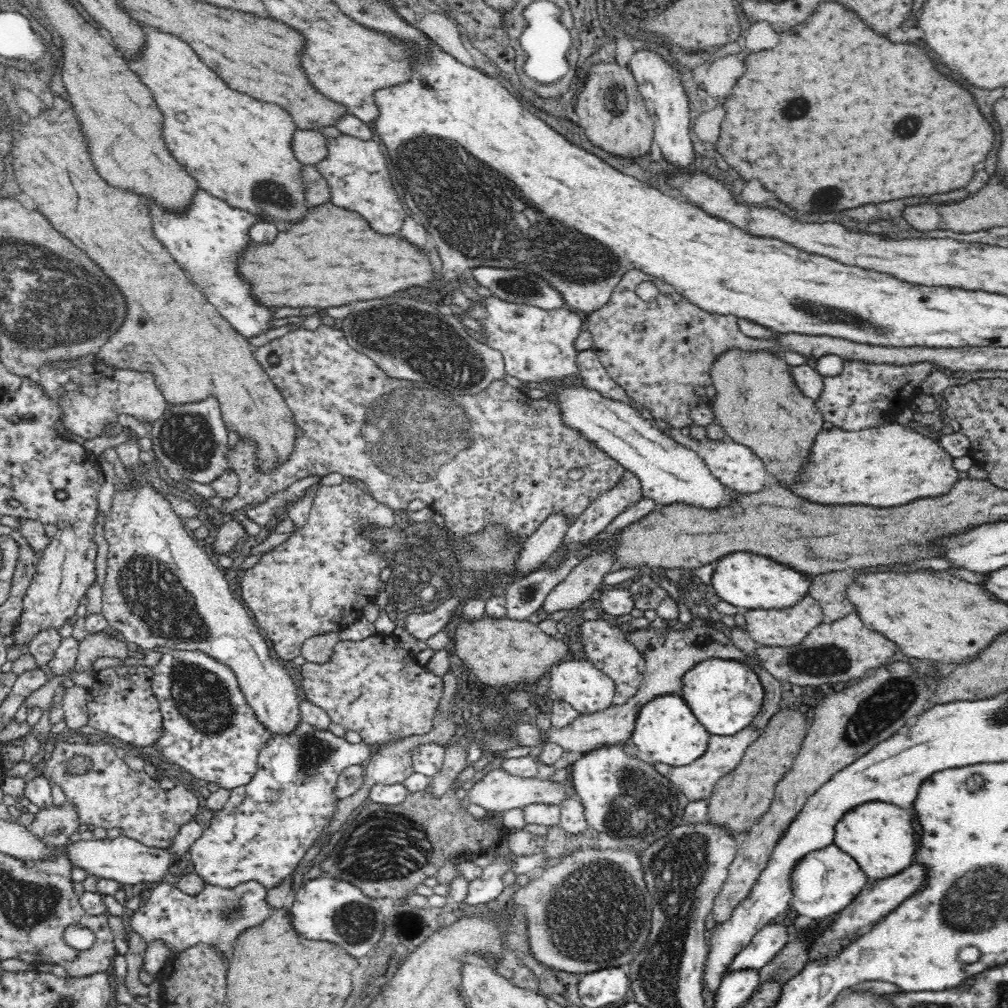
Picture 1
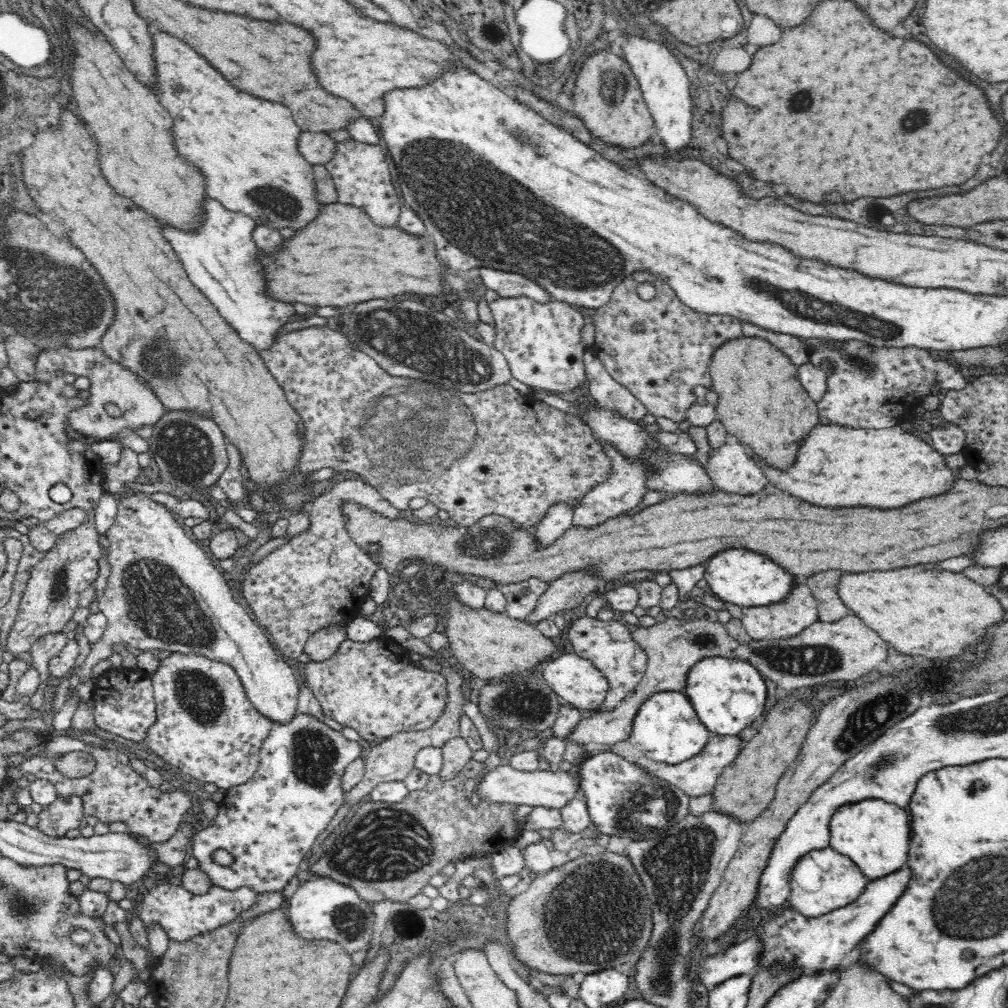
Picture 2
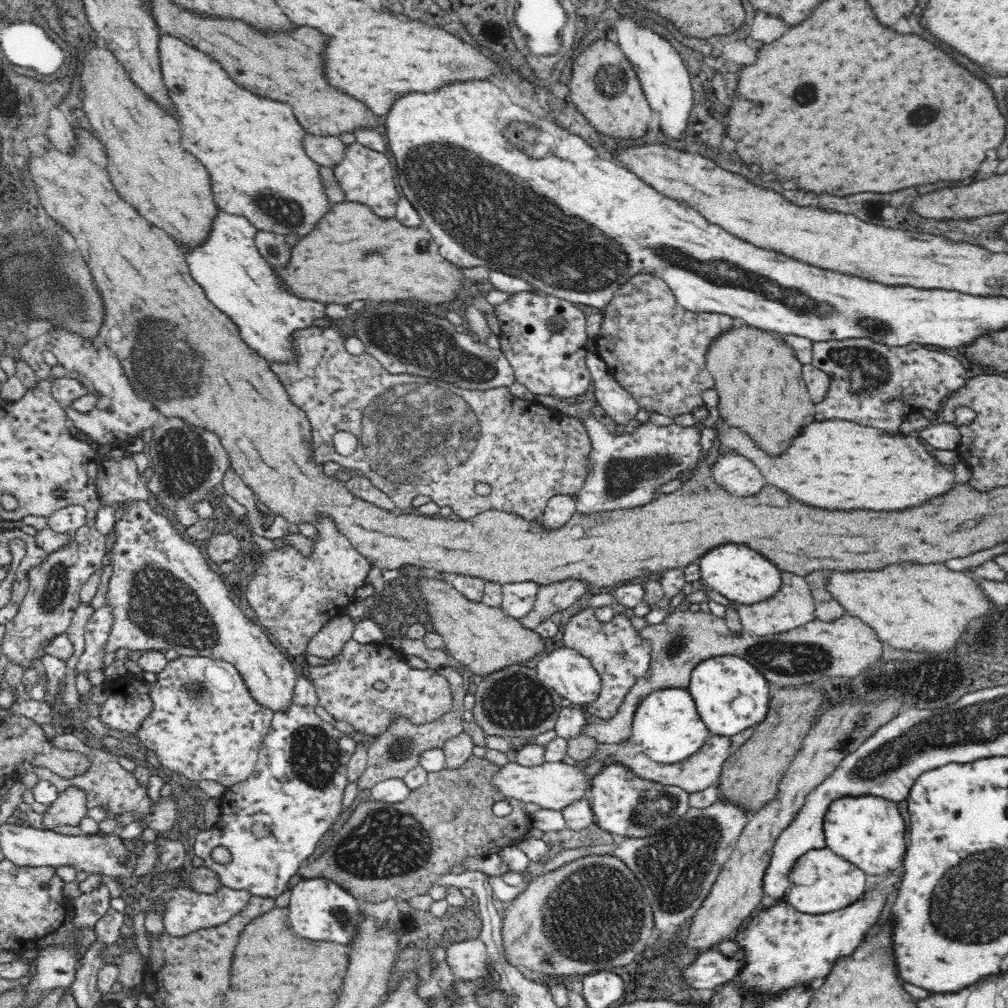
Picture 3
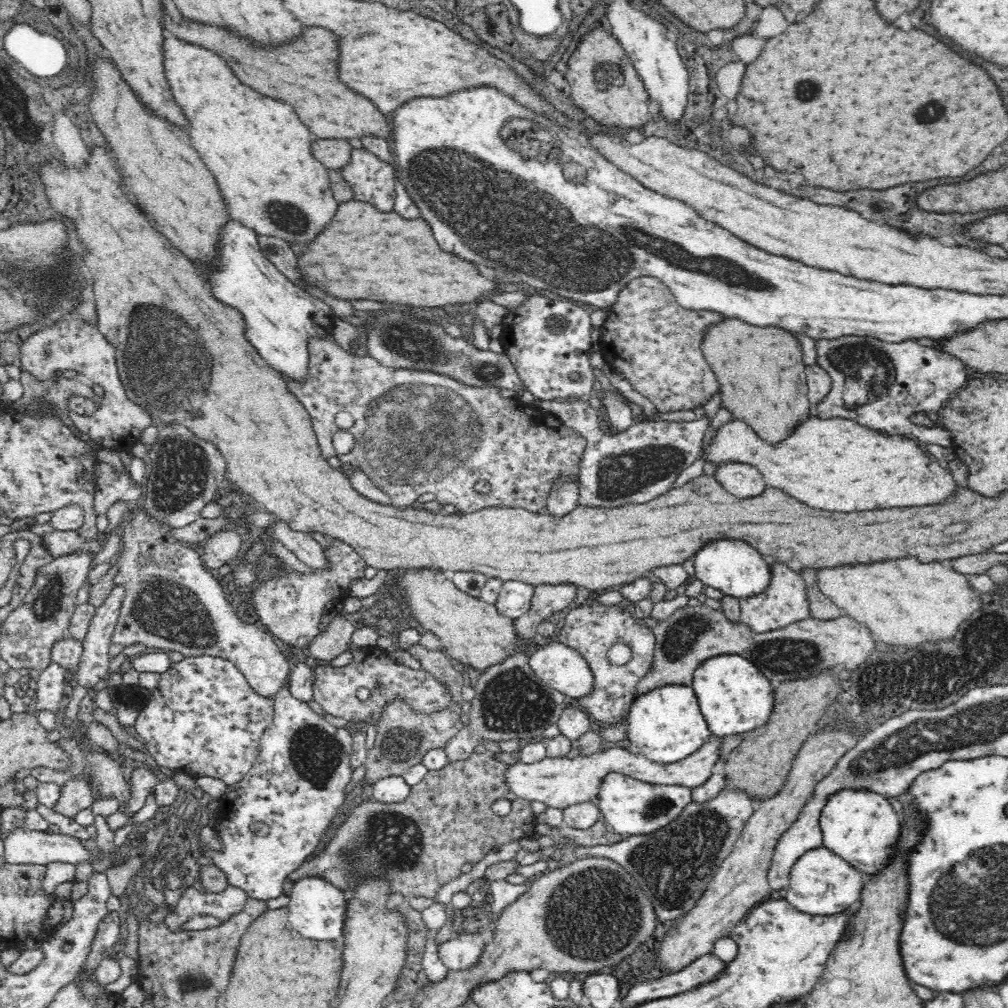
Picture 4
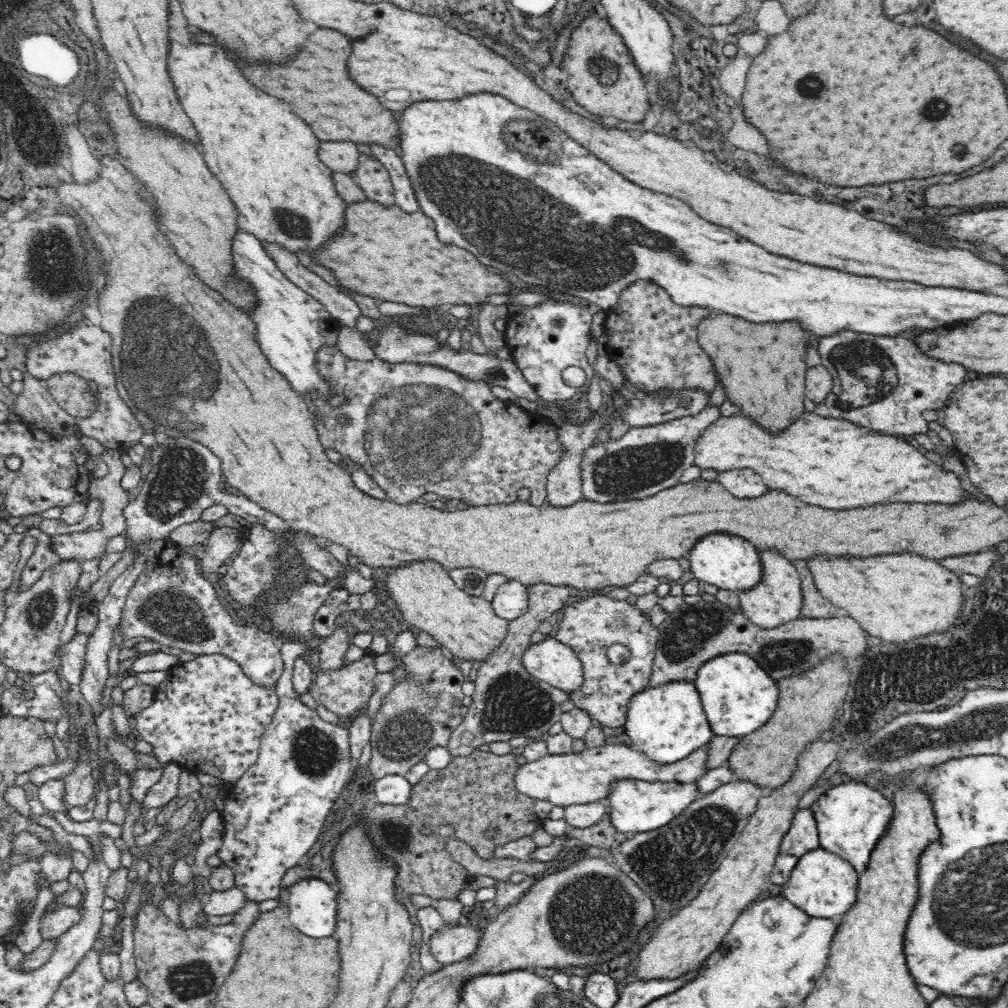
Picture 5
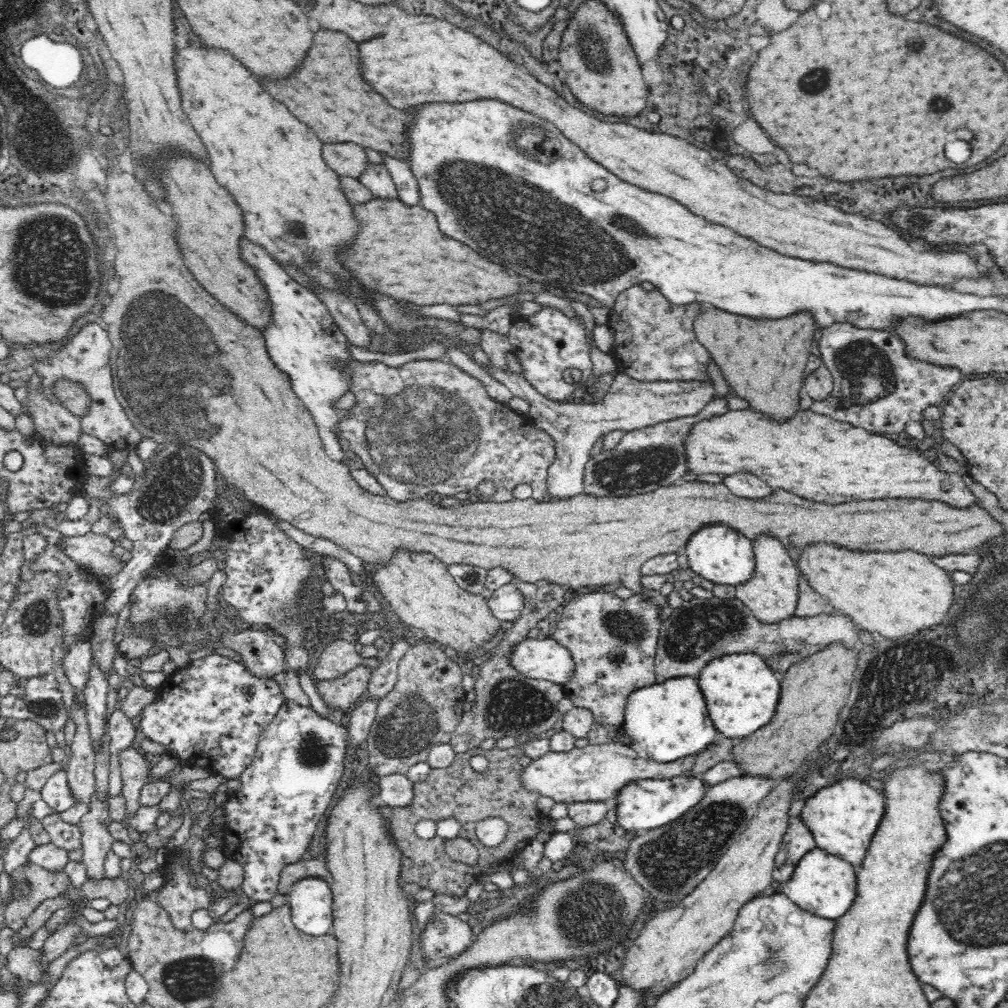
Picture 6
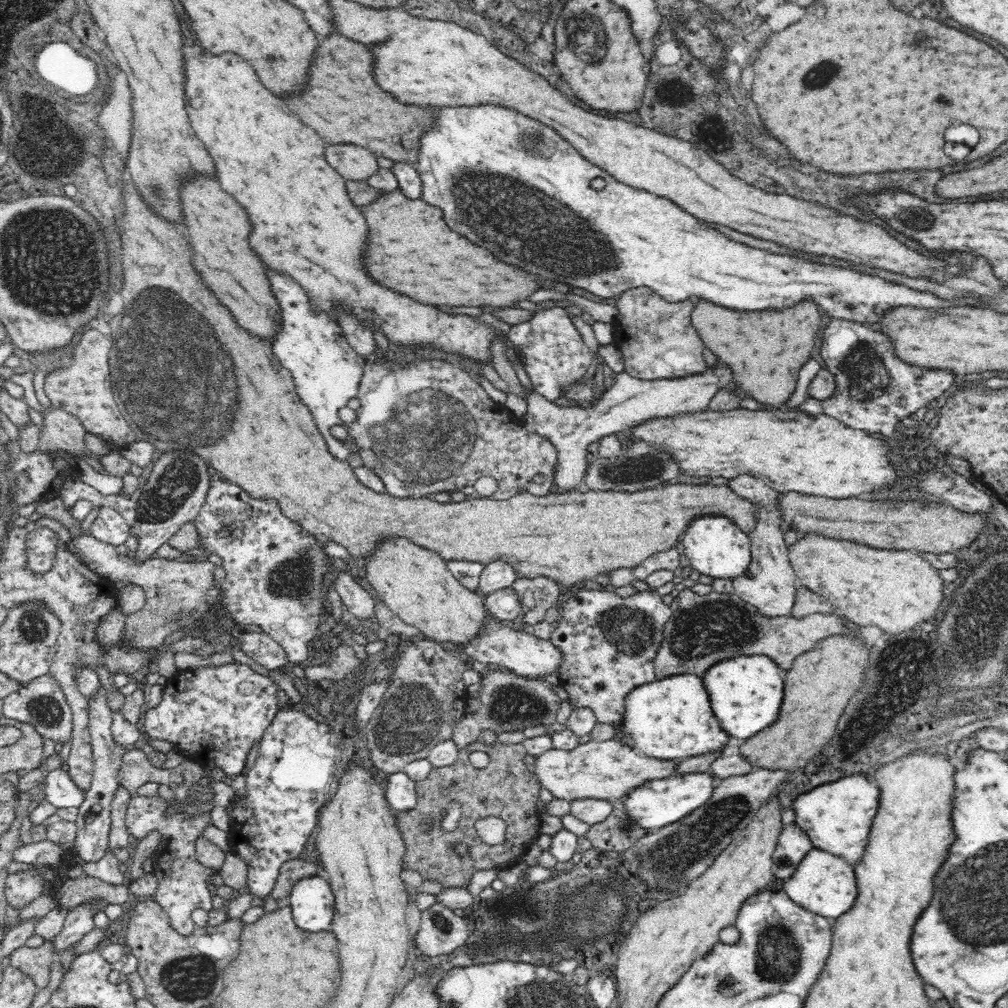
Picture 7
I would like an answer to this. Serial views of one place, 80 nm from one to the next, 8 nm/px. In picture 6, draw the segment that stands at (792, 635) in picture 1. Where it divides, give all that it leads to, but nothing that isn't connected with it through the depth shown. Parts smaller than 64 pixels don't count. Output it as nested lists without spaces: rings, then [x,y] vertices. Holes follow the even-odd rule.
[[[758,533],[752,540],[755,563],[752,574],[744,582],[735,584],[735,596],[738,597],[752,614],[767,624],[792,617],[797,603],[798,572],[786,545],[772,534]]]

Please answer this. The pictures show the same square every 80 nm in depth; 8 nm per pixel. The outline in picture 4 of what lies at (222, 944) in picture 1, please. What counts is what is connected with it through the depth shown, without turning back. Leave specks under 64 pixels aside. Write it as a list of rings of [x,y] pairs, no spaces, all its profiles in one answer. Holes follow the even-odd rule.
[[[234,886],[218,893],[191,887],[182,894],[174,910],[166,916],[165,922],[172,931],[182,929],[182,924],[198,914],[214,916],[224,922],[243,909],[247,900],[248,896]]]

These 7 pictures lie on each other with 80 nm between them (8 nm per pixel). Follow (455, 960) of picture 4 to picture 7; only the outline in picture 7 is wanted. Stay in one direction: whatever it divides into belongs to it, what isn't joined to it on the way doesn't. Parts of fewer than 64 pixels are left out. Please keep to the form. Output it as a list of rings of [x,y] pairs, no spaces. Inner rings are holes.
[[[437,901],[420,911],[420,928],[414,940],[424,956],[446,954],[466,942],[469,928],[452,909]]]

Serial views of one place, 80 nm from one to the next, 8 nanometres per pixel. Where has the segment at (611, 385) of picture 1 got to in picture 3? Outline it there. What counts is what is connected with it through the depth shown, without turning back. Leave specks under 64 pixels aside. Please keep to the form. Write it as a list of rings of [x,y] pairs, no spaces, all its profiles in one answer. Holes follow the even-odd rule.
[[[588,352],[587,368],[590,369],[594,385],[591,397],[614,420],[614,424],[626,426],[630,420],[634,420],[641,408],[640,404],[615,380],[606,362],[596,352]]]

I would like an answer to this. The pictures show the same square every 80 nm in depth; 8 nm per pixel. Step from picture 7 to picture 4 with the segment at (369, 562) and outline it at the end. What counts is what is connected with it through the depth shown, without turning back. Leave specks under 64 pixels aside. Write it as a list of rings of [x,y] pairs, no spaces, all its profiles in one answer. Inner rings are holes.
[[[418,567],[396,576],[398,590],[408,606],[414,622],[438,636],[451,659],[460,667],[484,670],[513,653],[521,642],[515,638],[513,619],[502,616],[493,604],[488,604],[460,590],[436,567]]]

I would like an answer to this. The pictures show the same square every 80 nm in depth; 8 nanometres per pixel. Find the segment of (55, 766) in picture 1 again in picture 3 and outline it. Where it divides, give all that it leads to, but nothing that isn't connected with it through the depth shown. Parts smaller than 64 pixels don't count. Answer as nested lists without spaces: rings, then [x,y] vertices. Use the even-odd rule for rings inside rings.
[[[72,734],[56,735],[51,742],[58,748],[80,752],[88,758],[89,765],[82,774],[71,777],[54,774],[47,767],[34,767],[33,772],[37,774],[39,780],[51,782],[60,793],[70,785],[83,788],[88,793],[88,808],[102,806],[102,808],[108,810],[107,816],[119,816],[125,812],[132,812],[135,820],[144,820],[144,829],[150,829],[149,833],[161,835],[168,832],[176,824],[178,816],[177,798],[175,796],[170,800],[159,798],[157,802],[152,803],[146,787],[137,781],[132,772],[127,771],[120,765],[118,757],[111,753],[109,749],[93,745],[86,739],[80,739]]]

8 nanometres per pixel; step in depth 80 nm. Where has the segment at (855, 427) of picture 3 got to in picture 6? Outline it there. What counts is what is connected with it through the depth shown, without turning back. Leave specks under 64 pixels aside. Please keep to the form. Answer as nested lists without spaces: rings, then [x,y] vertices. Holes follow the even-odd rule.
[[[730,410],[722,416],[712,416],[708,420],[692,423],[683,436],[685,467],[690,474],[719,474],[720,477],[732,476],[738,472],[750,472],[770,488],[782,488],[796,492],[798,496],[808,496],[810,500],[826,500],[830,504],[844,500],[876,500],[876,498],[924,498],[940,500],[952,504],[954,508],[972,508],[982,504],[982,500],[966,486],[959,473],[946,473],[936,463],[931,463],[917,452],[896,446],[892,440],[864,429],[854,428],[851,424],[839,422],[824,414],[814,414],[810,410],[798,412],[782,422],[774,420],[764,412],[752,410]]]

